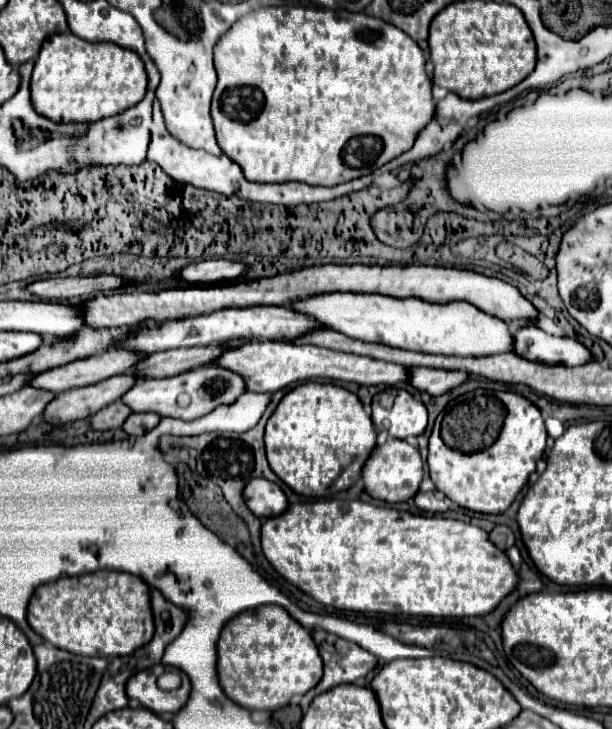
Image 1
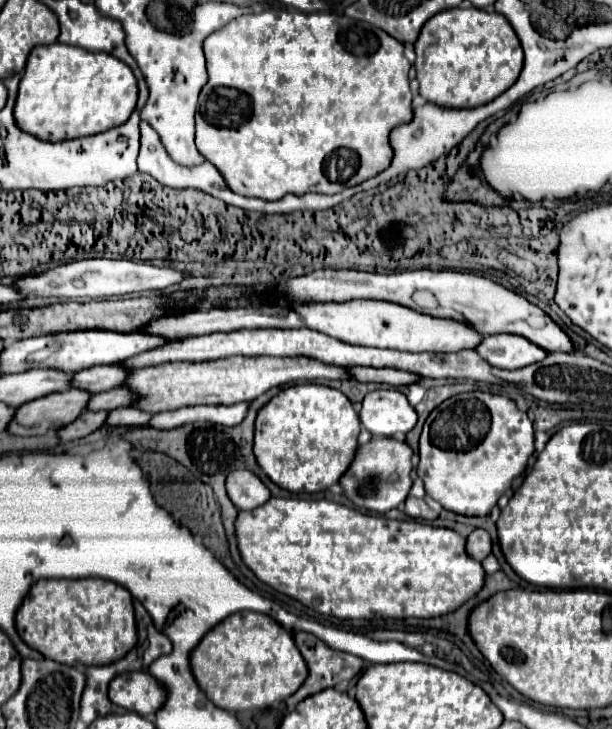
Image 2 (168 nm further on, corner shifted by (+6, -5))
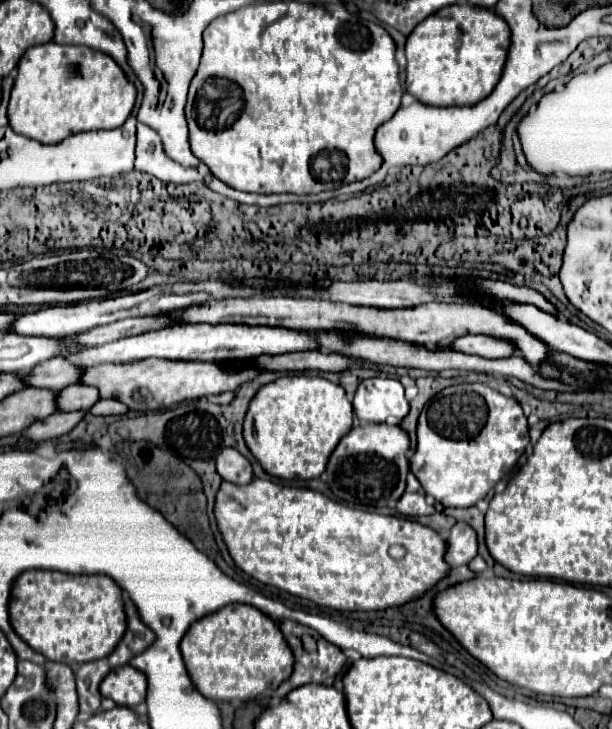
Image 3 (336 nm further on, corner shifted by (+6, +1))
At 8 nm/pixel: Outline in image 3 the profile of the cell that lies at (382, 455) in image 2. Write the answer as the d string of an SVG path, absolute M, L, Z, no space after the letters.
M354 414L353 425L351 431L339 441L339 445L335 447L335 451L331 453L329 461L327 461L327 485L333 491L335 497L339 497L341 501L355 505L359 509L363 507L395 507L397 499L403 495L405 491L405 477L409 473L409 435L397 427L397 425L387 425L383 423L367 423L361 421Z

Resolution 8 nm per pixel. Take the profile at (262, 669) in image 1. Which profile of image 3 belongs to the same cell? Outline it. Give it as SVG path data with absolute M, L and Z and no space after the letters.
M231 603L215 613L209 613L207 617L197 619L183 635L179 649L183 653L183 661L187 665L193 685L203 697L213 701L257 697L263 693L263 687L275 689L293 673L293 653L287 647L279 627L265 613L245 603Z

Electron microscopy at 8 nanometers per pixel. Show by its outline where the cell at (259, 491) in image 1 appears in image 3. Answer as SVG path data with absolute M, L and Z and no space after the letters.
M221 449L217 455L217 473L221 473L225 481L237 485L245 485L253 479L251 463L237 449Z

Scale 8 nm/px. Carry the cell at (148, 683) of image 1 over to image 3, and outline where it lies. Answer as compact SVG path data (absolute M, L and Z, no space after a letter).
M121 665L121 667L113 669L113 673L109 673L105 677L105 681L101 681L99 693L103 697L113 699L117 705L135 707L135 705L145 701L147 679L135 667Z

